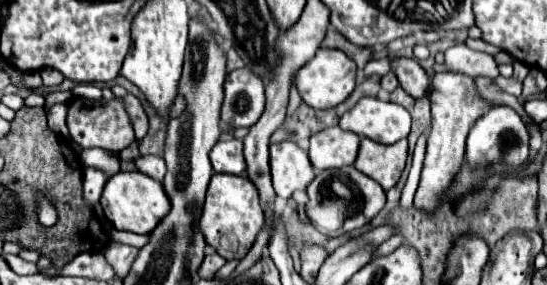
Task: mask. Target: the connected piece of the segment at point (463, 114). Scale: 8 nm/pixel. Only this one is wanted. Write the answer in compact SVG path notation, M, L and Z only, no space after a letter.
M453 71L435 73L431 81L429 101L431 101L431 131L427 139L427 153L425 153L425 163L421 171L421 183L415 193L415 205L423 211L435 211L439 207L439 199L443 197L445 189L451 185L453 177L461 169L467 131L489 109L489 105L477 97L473 79L465 73L453 73Z

